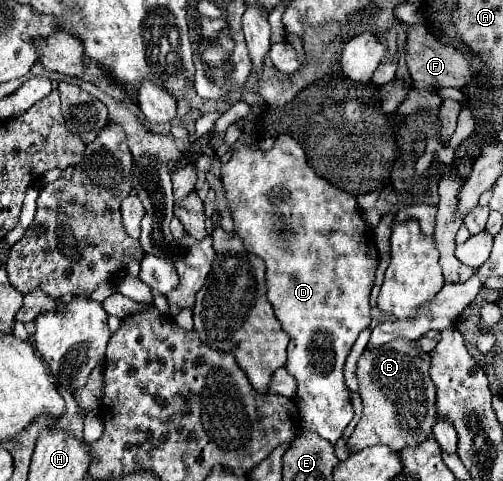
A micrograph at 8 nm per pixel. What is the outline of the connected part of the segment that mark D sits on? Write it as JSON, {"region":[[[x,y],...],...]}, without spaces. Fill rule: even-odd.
{"region":[[[264,105],[252,107],[252,113],[244,117],[244,133],[248,133],[250,139],[246,143],[234,145],[230,161],[222,165],[220,179],[226,193],[228,211],[234,219],[234,231],[242,239],[246,251],[258,255],[264,261],[268,301],[274,307],[276,319],[290,335],[286,369],[298,381],[298,393],[294,401],[300,411],[300,427],[304,431],[318,433],[330,443],[336,443],[354,415],[342,367],[358,333],[370,325],[368,297],[378,265],[374,231],[362,219],[356,197],[316,175],[316,171],[306,161],[304,149],[290,135],[280,135],[274,147],[268,151],[258,147],[256,123],[262,111]]]}

